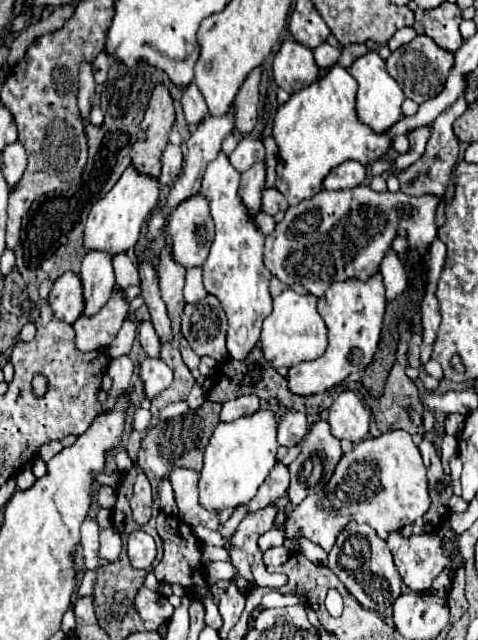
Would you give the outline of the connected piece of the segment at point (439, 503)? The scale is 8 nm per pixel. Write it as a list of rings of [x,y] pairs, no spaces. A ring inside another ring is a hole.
[[[423,440],[419,444],[419,450],[427,466],[427,482],[429,482],[429,496],[431,496],[431,506],[423,516],[423,526],[425,526],[423,532],[435,532],[437,524],[441,524],[441,516],[445,516],[445,512],[449,510],[447,502],[453,494],[451,478],[445,476],[441,460],[429,440]]]

